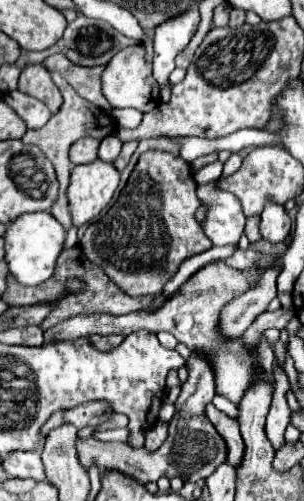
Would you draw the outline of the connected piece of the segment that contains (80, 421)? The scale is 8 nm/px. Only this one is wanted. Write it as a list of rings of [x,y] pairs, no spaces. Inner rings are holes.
[[[92,400],[92,402],[84,402],[72,410],[58,410],[50,416],[50,420],[44,424],[42,434],[46,436],[52,428],[70,422],[76,428],[86,428],[86,426],[98,426],[102,422],[106,422],[110,416],[114,414],[112,406],[106,400]]]

